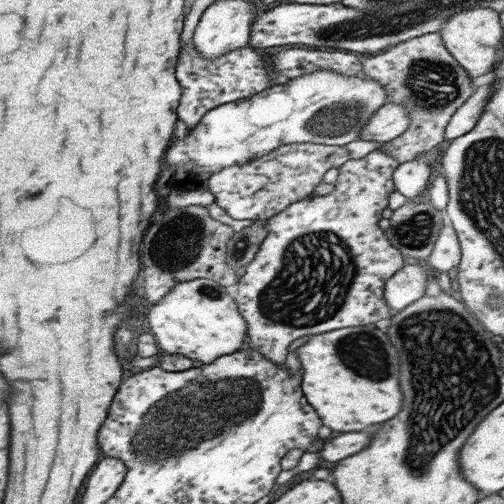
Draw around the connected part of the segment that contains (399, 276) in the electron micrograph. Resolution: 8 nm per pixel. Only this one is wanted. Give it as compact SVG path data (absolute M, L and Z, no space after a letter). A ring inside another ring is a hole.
M424 263L409 264L391 275L382 288L389 310L401 310L424 295L425 280L433 275Z

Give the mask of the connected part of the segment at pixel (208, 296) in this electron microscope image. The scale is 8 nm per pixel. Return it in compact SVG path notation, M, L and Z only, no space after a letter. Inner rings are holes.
M211 279L189 280L177 284L168 296L153 305L148 314L151 333L160 348L167 354L181 354L191 358L196 364L211 364L217 358L239 352L248 347L249 323L241 314L235 297L225 291L226 286Z

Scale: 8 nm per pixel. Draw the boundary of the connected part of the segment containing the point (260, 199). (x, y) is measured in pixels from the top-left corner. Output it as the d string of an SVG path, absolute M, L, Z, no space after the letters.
M291 143L277 147L263 157L255 157L239 166L227 167L209 180L209 189L215 194L216 203L225 208L229 216L244 222L265 221L293 204L307 198L321 182L329 168L338 168L349 159L345 147L315 143Z

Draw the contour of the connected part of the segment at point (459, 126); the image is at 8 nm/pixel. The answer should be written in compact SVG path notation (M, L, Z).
M491 83L475 87L469 98L450 116L443 132L445 140L453 140L471 130L483 112L487 98L491 98L491 92Z

